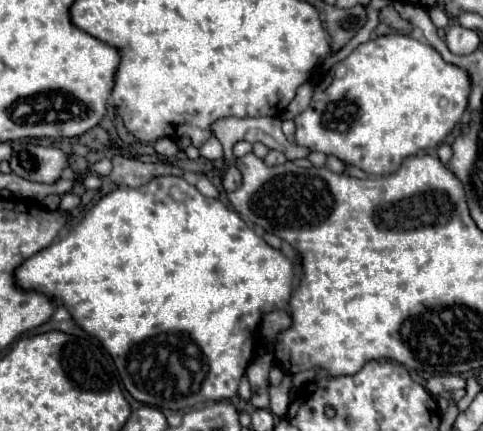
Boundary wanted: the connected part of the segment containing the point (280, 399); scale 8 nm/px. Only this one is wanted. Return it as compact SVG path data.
M290 375L282 377L280 385L270 387L270 409L272 409L274 415L284 415L286 413L288 403L290 403L290 399L288 399L290 387L292 387L292 377Z

